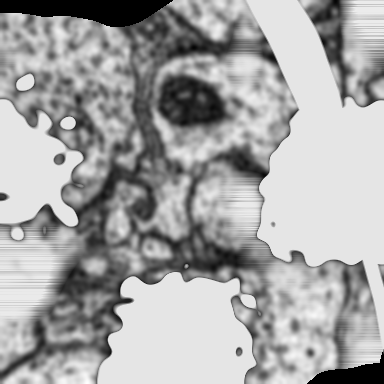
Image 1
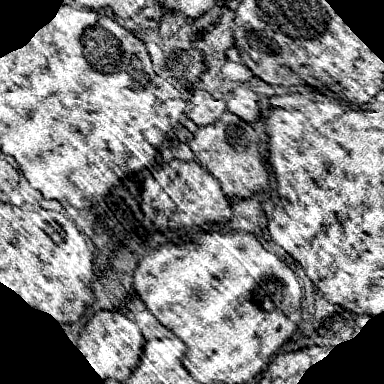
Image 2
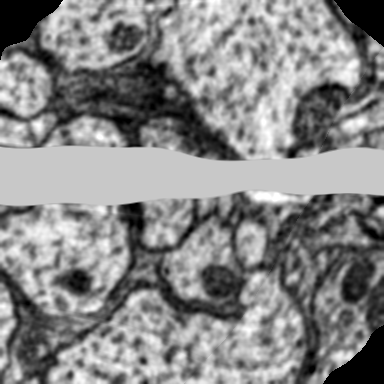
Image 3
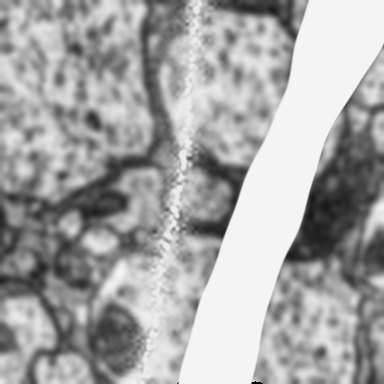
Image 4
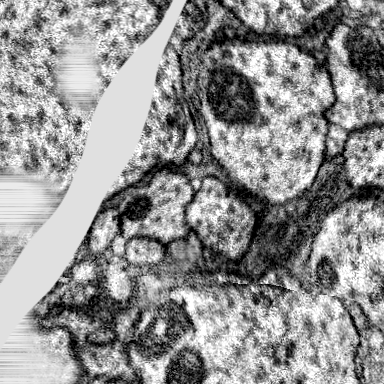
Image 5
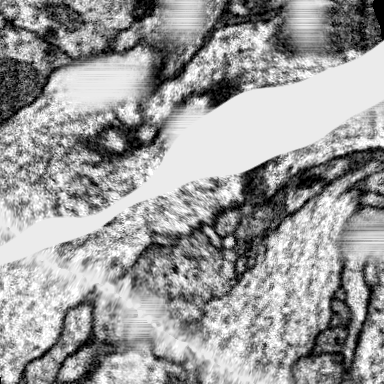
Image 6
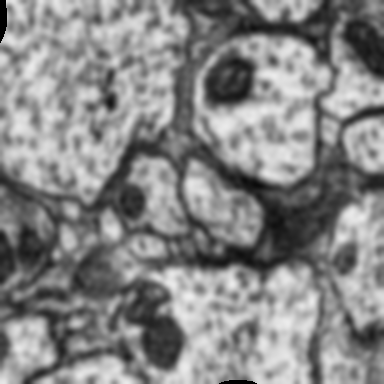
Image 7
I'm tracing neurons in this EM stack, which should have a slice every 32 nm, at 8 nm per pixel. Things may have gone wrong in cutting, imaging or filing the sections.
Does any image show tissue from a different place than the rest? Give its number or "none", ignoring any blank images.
6

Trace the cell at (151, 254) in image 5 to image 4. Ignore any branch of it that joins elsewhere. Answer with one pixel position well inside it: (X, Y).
(96, 239)

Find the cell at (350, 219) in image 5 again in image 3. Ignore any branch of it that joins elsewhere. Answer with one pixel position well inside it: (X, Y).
(95, 24)

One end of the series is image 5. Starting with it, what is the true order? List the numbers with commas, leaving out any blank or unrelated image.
5, 1, 7, 2, 3, 4

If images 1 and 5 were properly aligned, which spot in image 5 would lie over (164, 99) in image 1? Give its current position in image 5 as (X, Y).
(210, 89)

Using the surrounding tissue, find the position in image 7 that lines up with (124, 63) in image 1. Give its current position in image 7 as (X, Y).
(178, 41)

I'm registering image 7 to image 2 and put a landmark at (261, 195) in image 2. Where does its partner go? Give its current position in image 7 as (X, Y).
(150, 146)

